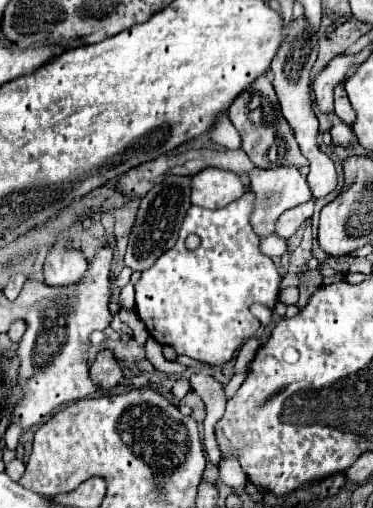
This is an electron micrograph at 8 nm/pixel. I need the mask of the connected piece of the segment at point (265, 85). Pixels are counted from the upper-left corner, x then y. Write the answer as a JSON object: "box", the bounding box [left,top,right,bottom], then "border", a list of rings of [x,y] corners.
{"box":[228,75,308,175],"border":[[[264,75],[258,81],[254,81],[228,109],[228,117],[232,125],[242,135],[242,149],[250,157],[250,161],[260,169],[274,169],[280,165],[296,165],[302,175],[308,173],[308,161],[302,157],[296,137],[292,133],[292,127],[282,115],[282,109],[278,105],[278,97],[272,87],[272,77]]]}

